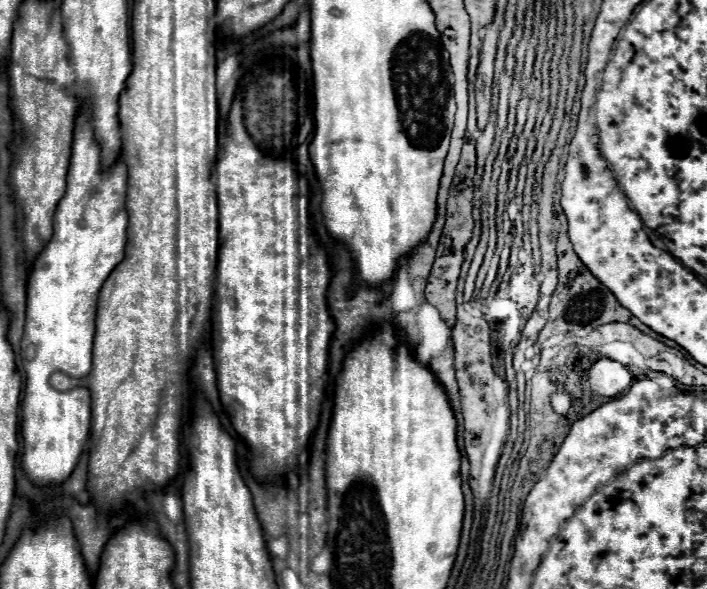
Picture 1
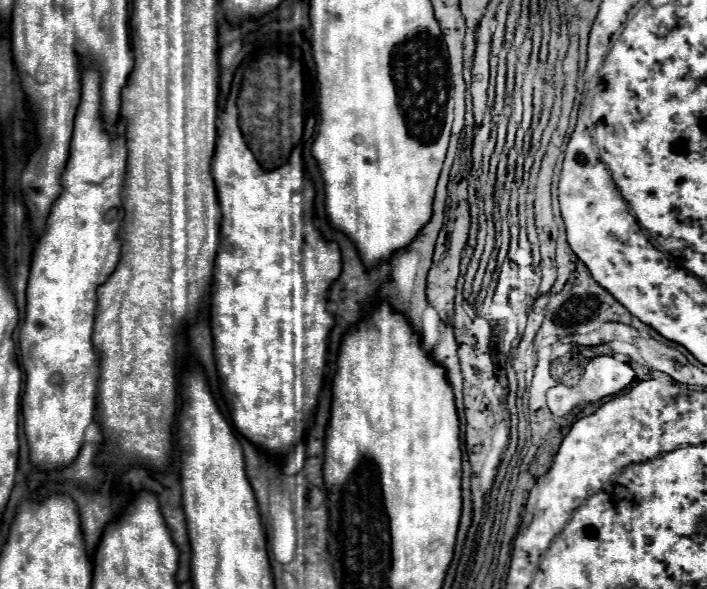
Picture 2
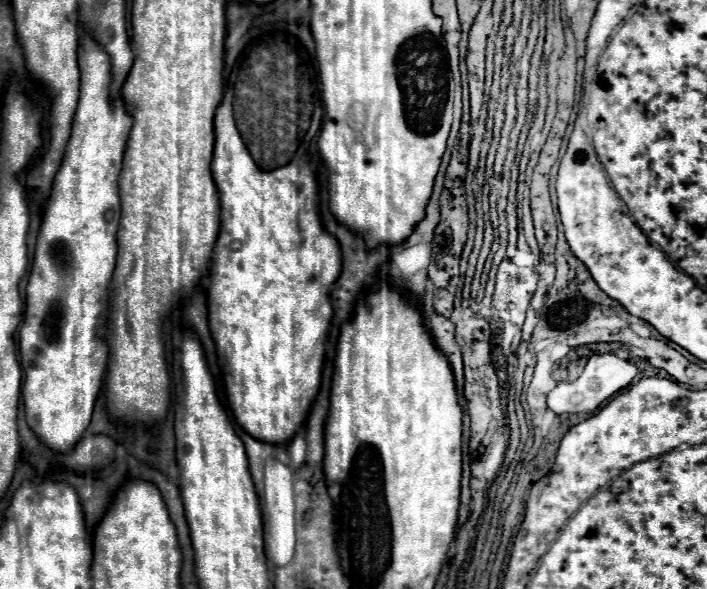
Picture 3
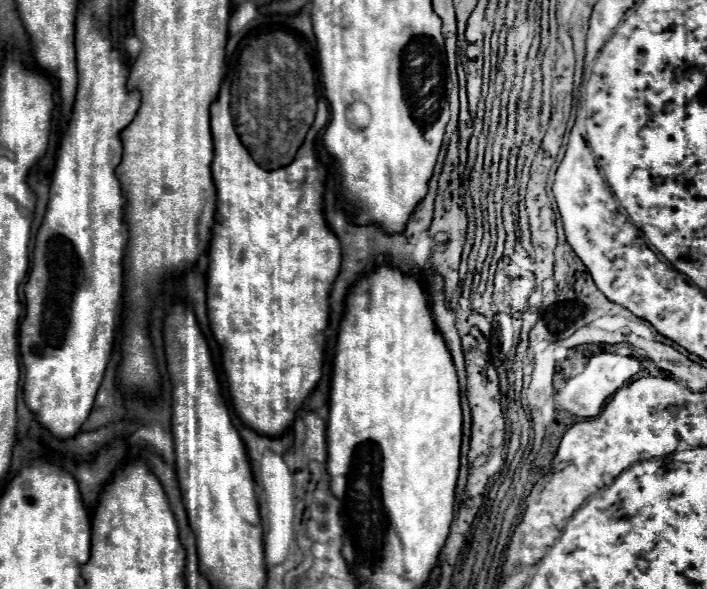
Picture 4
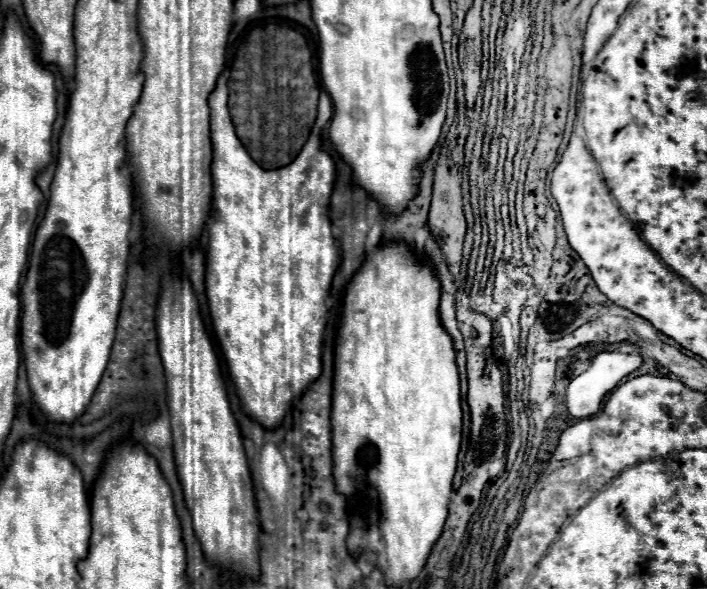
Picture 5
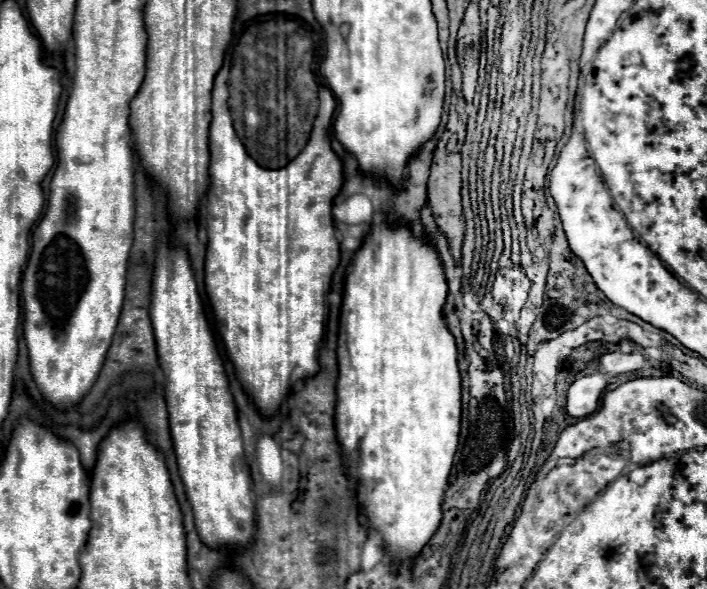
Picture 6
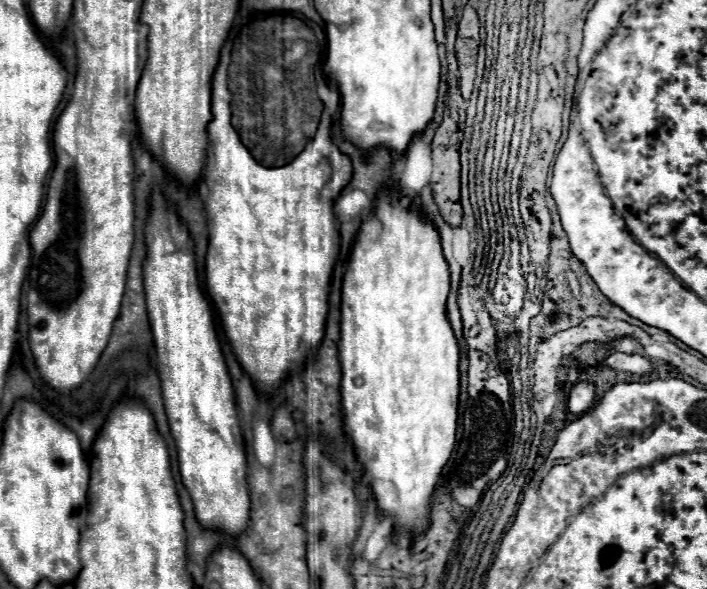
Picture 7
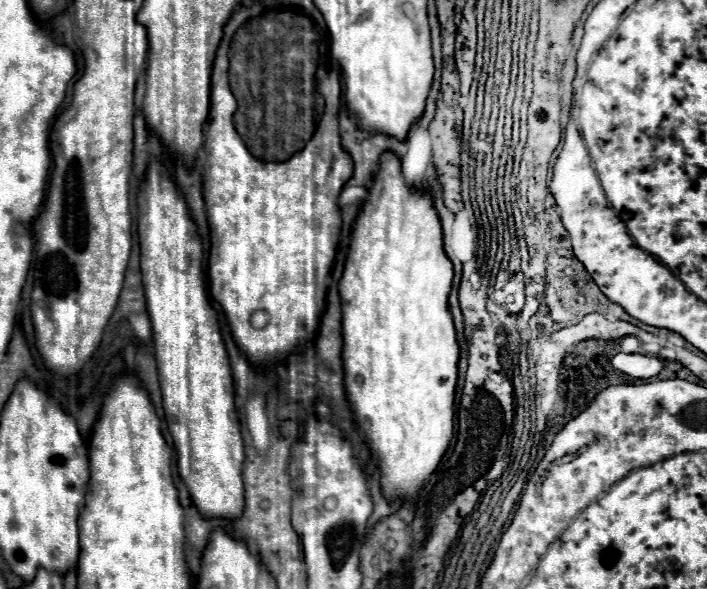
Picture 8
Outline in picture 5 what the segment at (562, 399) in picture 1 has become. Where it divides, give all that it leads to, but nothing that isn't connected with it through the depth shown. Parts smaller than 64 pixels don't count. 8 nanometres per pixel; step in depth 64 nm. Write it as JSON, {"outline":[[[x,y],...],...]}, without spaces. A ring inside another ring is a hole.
{"outline":[[[600,352],[592,358],[590,366],[586,372],[582,372],[580,376],[576,376],[568,388],[566,388],[566,408],[572,416],[576,418],[586,418],[592,416],[601,409],[601,404],[608,392],[612,392],[618,382],[628,376],[630,372],[636,372],[642,366],[642,358],[640,354],[622,354],[622,352]]]}

